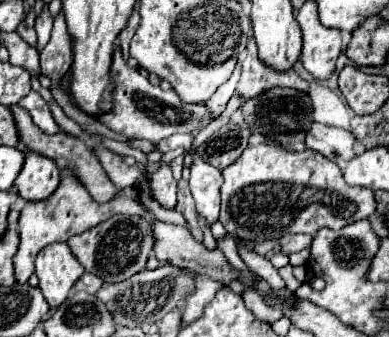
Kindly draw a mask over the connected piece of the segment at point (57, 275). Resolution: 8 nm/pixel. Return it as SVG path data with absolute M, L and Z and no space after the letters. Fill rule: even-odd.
M65 242L45 246L35 260L39 288L51 308L57 308L67 300L69 290L81 278L83 272L83 266L71 254Z

